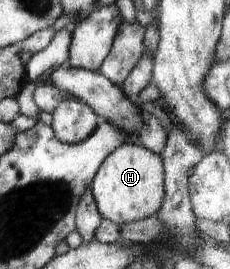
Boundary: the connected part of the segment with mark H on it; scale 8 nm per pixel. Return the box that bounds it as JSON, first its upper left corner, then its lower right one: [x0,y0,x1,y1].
[91,142,165,224]

